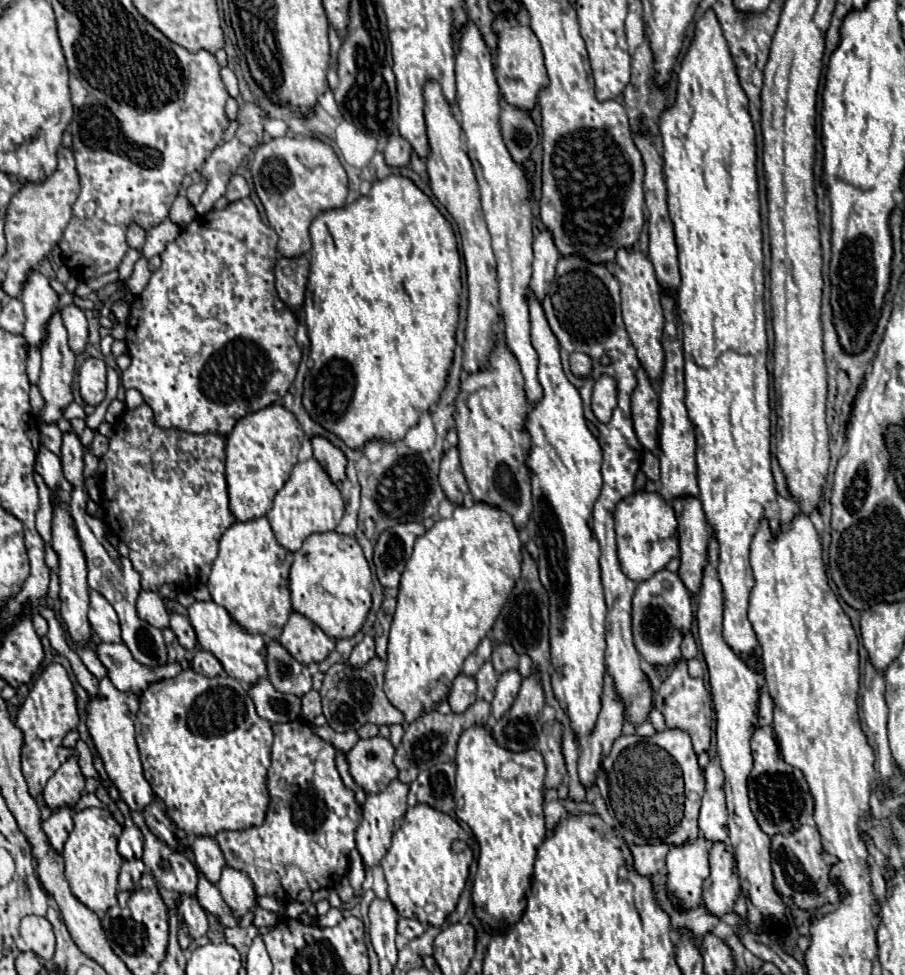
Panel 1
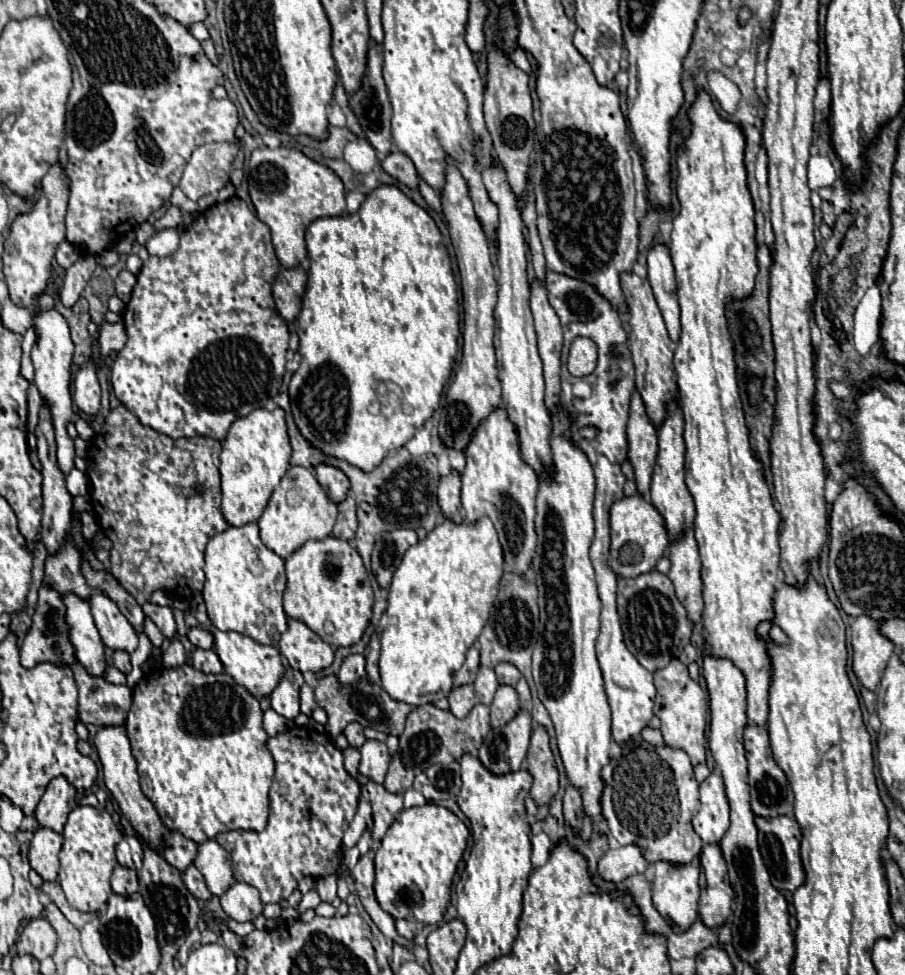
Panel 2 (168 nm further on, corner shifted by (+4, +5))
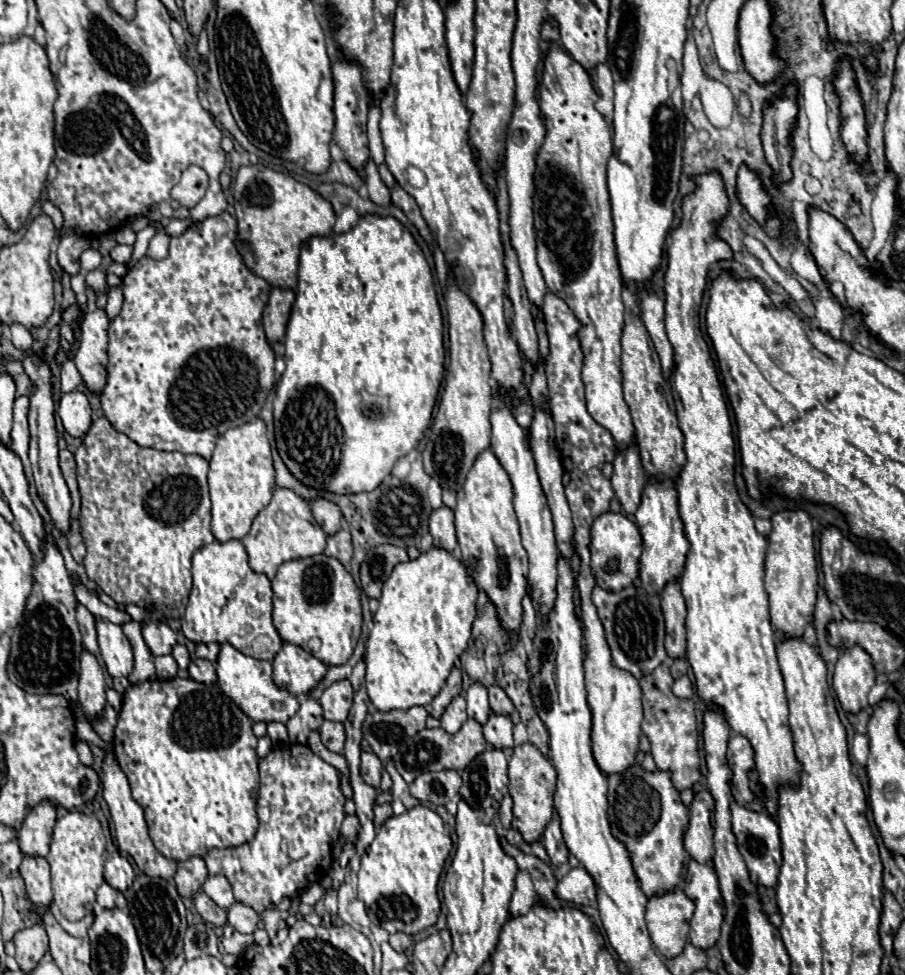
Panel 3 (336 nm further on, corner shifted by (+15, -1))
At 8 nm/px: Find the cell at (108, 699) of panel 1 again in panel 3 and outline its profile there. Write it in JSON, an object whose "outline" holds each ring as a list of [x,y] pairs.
{"outline":[[[106,751],[104,753],[104,761],[102,761],[102,795],[104,795],[104,801],[108,803],[108,809],[110,809],[110,815],[112,815],[112,821],[114,821],[114,827],[116,827],[116,841],[118,841],[118,847],[120,851],[128,853],[138,869],[150,877],[162,877],[162,879],[172,879],[174,873],[176,873],[176,861],[172,859],[166,859],[152,843],[150,835],[148,835],[148,827],[146,827],[146,821],[144,821],[144,813],[140,809],[140,805],[132,799],[130,795],[130,785],[128,785],[128,779],[126,775],[122,773],[116,757],[112,755],[112,751]]]}

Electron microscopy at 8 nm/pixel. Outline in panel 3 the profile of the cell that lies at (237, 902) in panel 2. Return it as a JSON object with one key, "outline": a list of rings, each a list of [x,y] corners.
{"outline":[[[236,901],[232,907],[226,909],[226,913],[228,913],[228,923],[236,931],[240,931],[240,933],[254,933],[256,925],[258,925],[258,913],[252,907]]]}

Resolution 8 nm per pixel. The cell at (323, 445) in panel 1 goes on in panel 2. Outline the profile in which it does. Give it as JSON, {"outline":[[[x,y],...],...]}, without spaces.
{"outline":[[[317,465],[315,467],[315,477],[317,477],[319,485],[323,487],[323,491],[327,493],[327,497],[333,503],[341,503],[347,497],[347,493],[349,493],[349,479],[337,467]]]}

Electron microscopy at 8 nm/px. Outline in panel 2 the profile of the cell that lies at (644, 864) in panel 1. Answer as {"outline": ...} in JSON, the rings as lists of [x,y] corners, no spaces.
{"outline":[[[615,847],[603,853],[603,857],[597,863],[597,873],[605,881],[619,883],[631,875],[643,873],[649,863],[643,859],[643,853],[639,847]]]}

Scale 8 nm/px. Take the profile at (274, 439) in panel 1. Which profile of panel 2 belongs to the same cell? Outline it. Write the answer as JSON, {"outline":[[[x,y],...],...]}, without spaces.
{"outline":[[[283,409],[267,411],[251,411],[251,415],[243,419],[235,419],[229,427],[227,439],[223,441],[221,451],[221,491],[223,503],[221,511],[229,525],[243,527],[247,523],[255,523],[263,509],[269,503],[273,489],[279,485],[281,477],[285,475],[291,459],[291,445],[285,427],[285,413]]]}

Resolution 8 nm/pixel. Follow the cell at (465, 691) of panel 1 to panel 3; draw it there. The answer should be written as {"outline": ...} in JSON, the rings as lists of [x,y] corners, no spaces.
{"outline":[[[458,695],[452,699],[452,703],[446,707],[446,711],[440,717],[442,721],[442,729],[448,733],[456,733],[462,723],[466,721],[466,701]]]}

